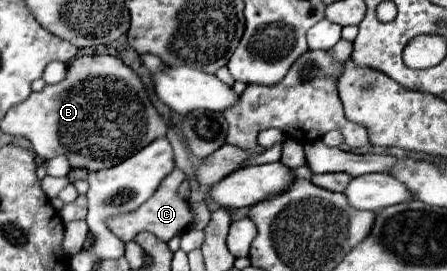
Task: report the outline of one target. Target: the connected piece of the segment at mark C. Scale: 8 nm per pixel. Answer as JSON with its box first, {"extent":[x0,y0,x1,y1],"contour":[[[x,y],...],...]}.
{"extent":[105,169,193,243],"contour":[[[175,169],[171,175],[167,175],[167,179],[163,179],[163,183],[159,185],[157,193],[147,201],[143,203],[139,209],[135,211],[129,211],[129,213],[121,213],[121,215],[113,215],[109,217],[105,223],[107,227],[125,243],[133,241],[133,237],[139,233],[139,231],[151,231],[155,233],[159,239],[163,241],[171,241],[175,235],[183,233],[183,231],[189,231],[191,223],[193,223],[193,211],[187,203],[187,199],[179,197],[179,185],[185,181],[185,173],[181,169]]]}

